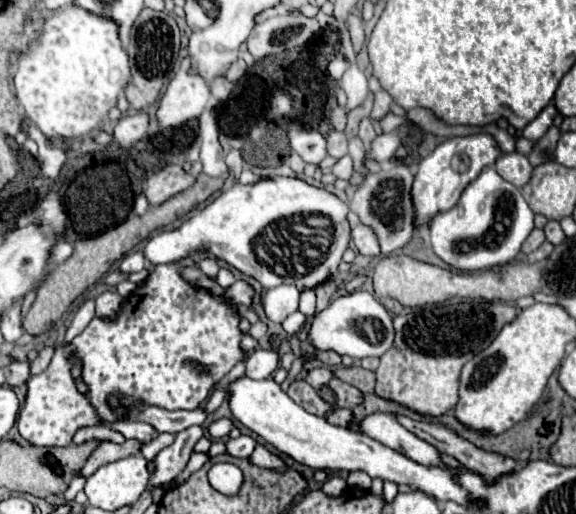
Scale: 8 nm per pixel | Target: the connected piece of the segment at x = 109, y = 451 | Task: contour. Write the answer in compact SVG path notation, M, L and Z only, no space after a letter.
M126 440L124 444L112 444L112 442L102 442L94 452L92 456L88 458L88 462L84 464L84 468L80 470L80 474L84 478L92 476L100 466L104 464L110 464L110 462L116 462L120 458L128 458L128 456L134 456L138 454L140 450L140 442L138 440Z

